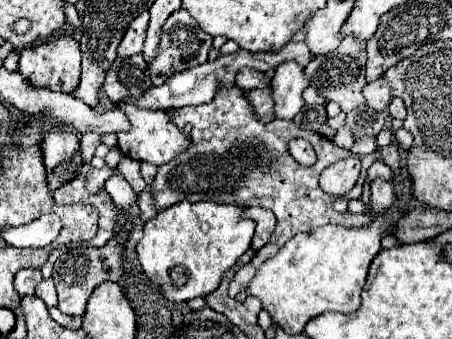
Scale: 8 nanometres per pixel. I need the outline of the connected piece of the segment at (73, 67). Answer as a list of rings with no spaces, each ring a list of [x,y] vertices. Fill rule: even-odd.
[[[64,34],[56,40],[44,42],[40,46],[24,48],[20,52],[18,72],[24,74],[24,78],[28,78],[34,86],[70,94],[76,88],[76,82],[80,82],[80,46],[70,34]]]

